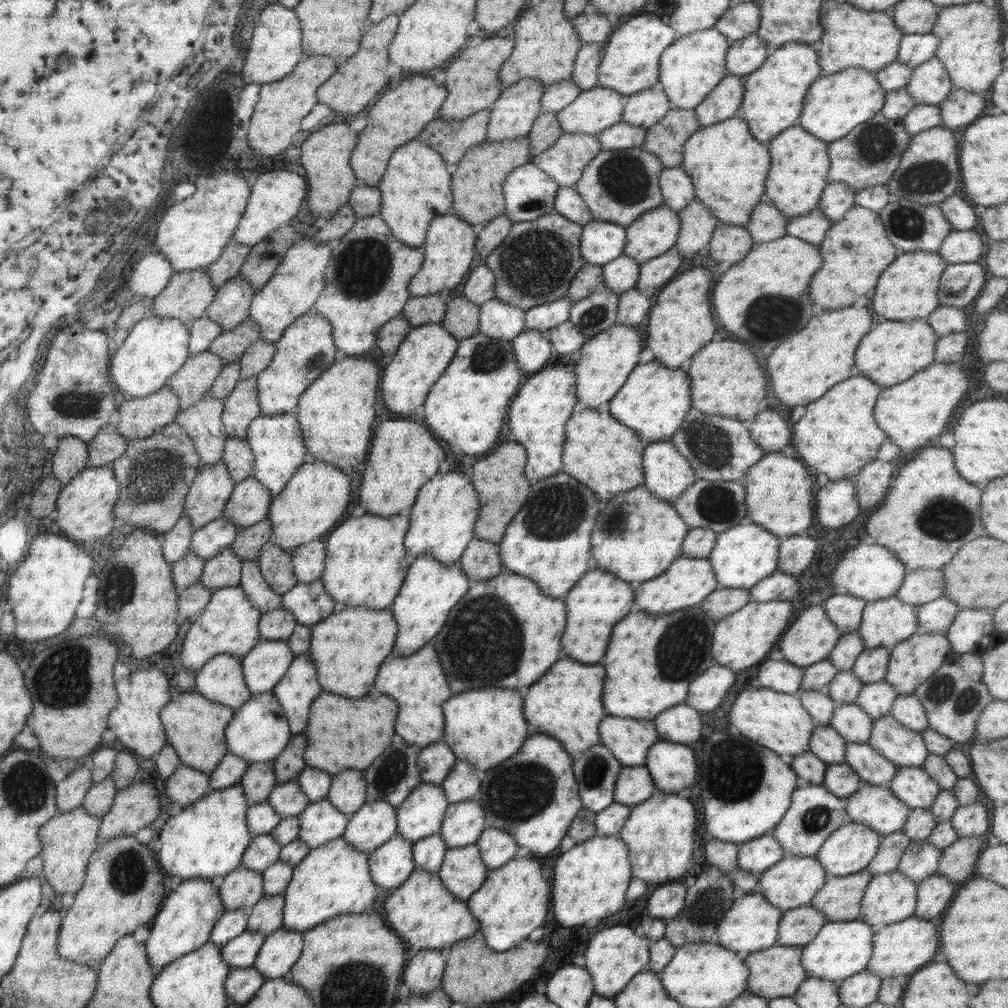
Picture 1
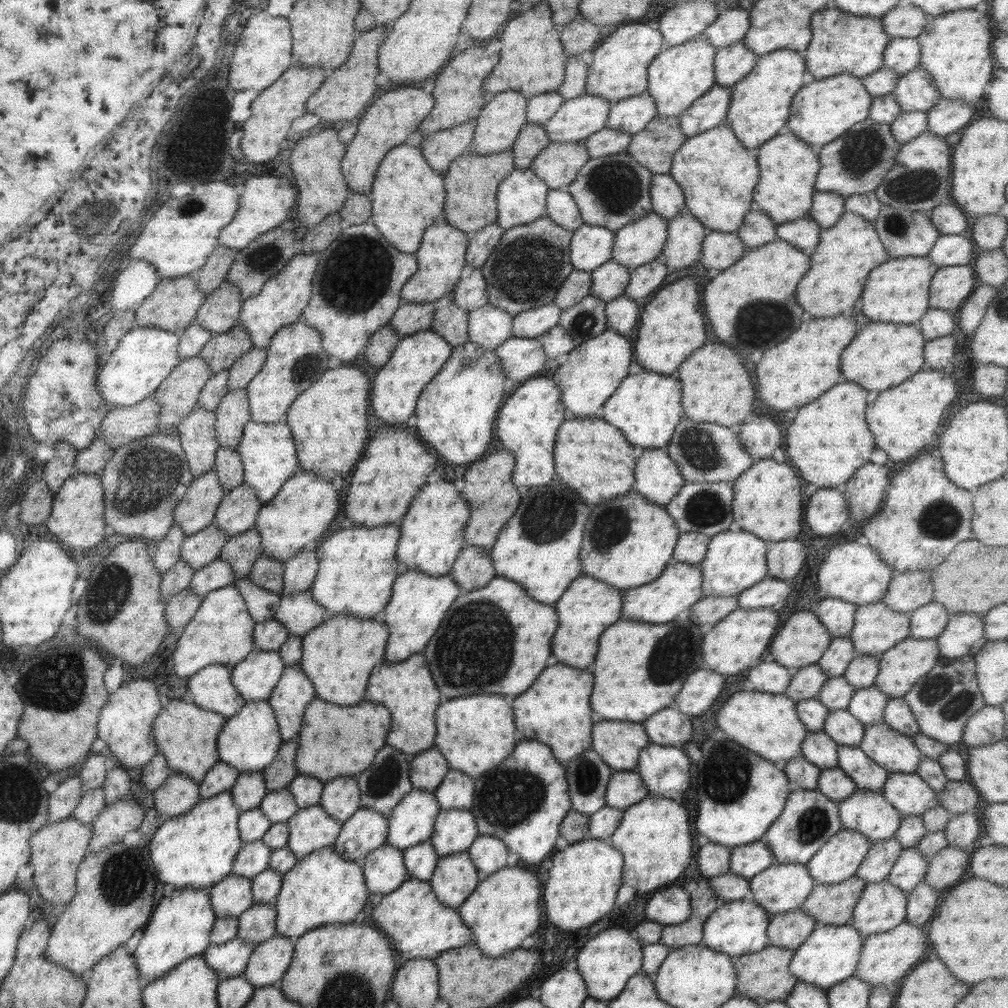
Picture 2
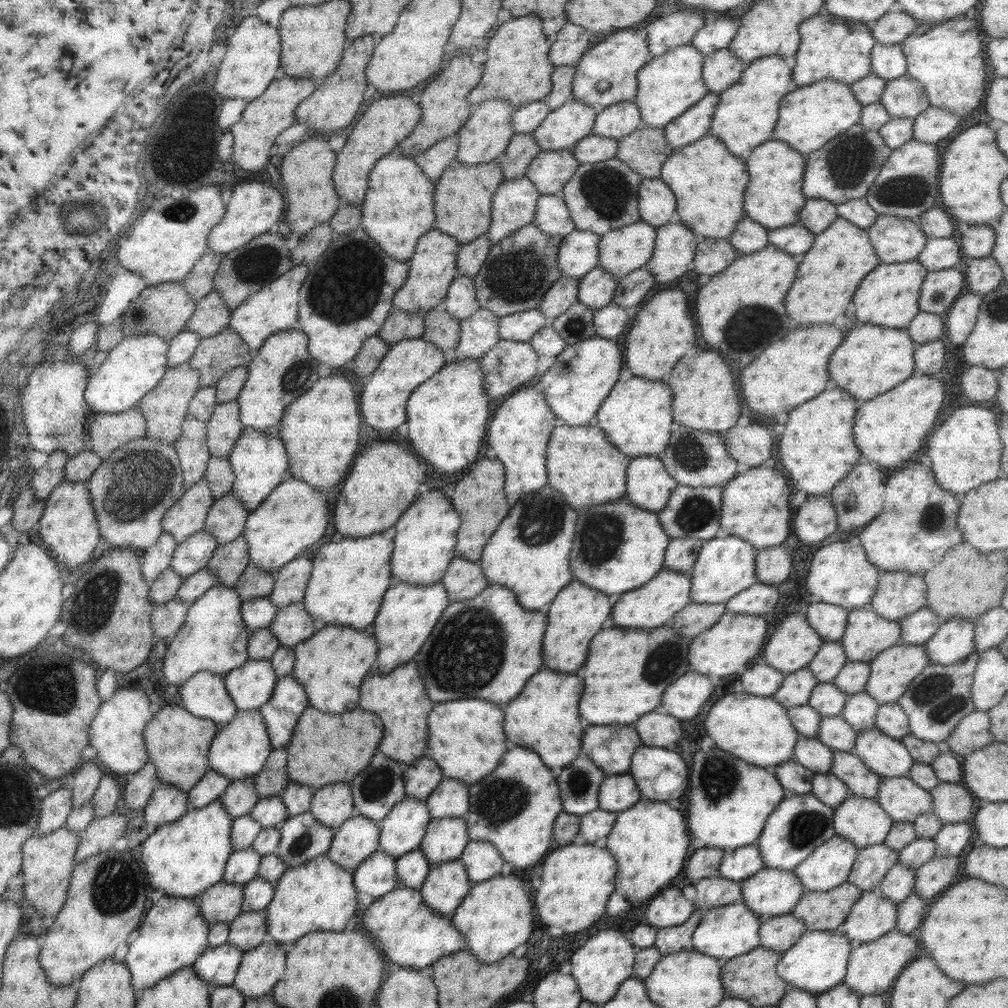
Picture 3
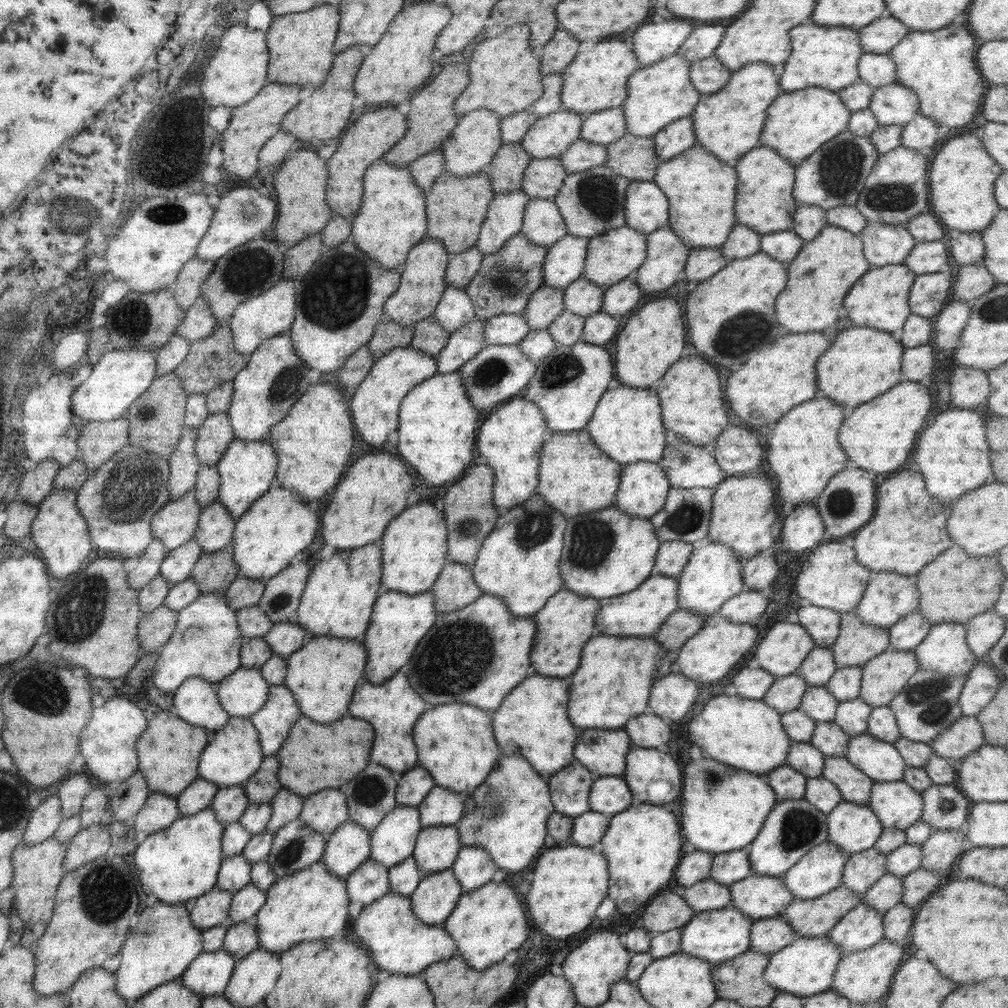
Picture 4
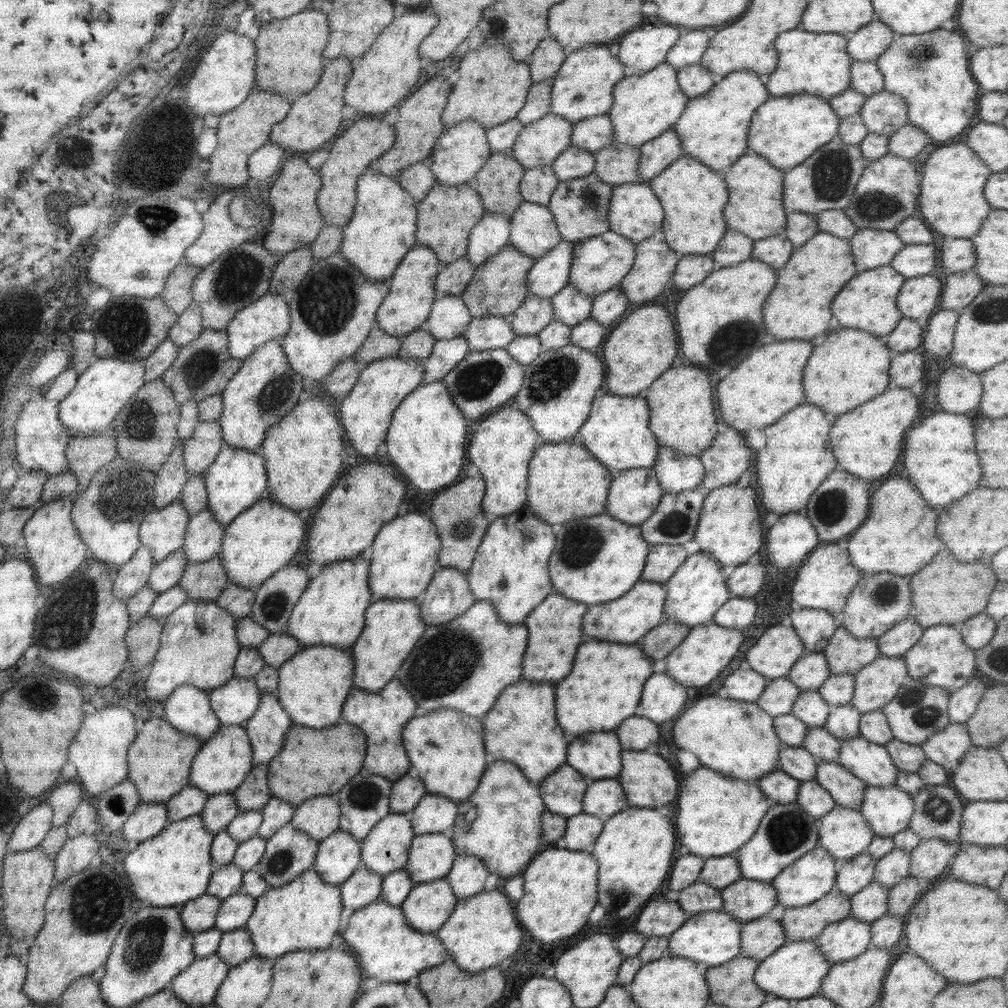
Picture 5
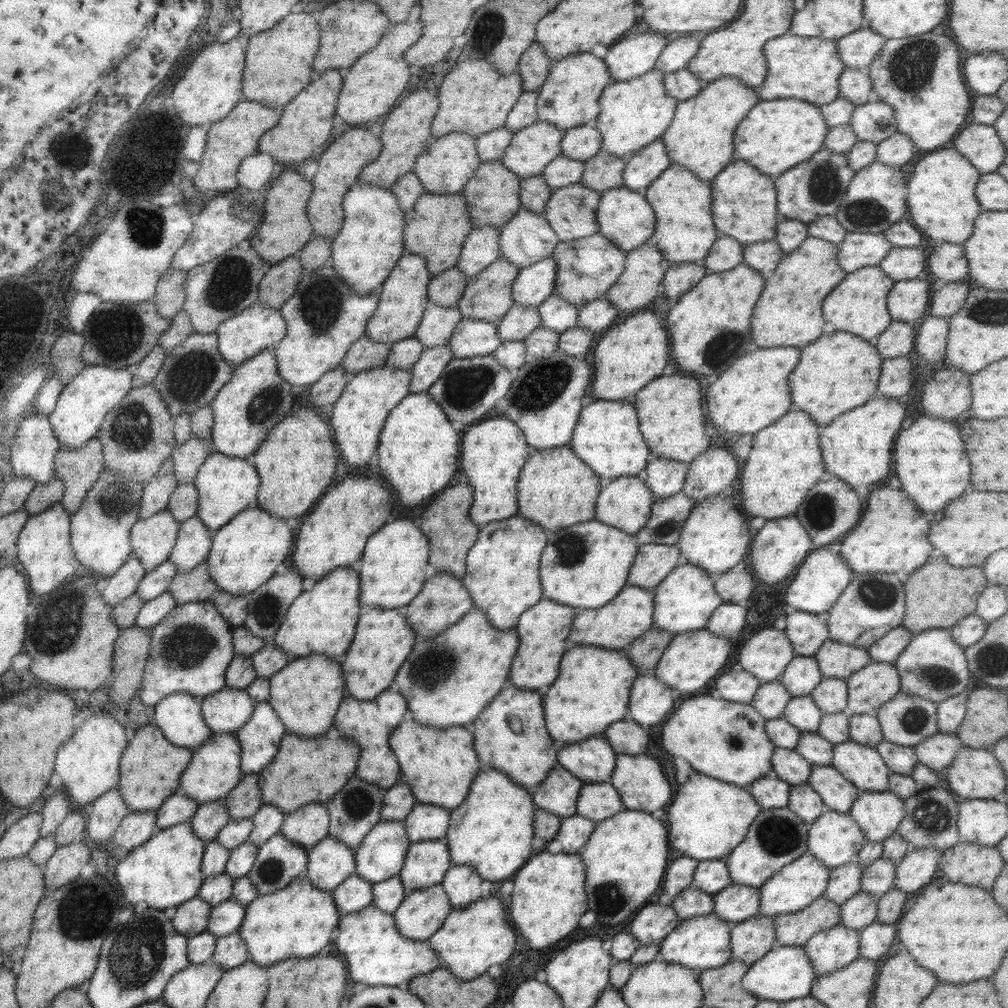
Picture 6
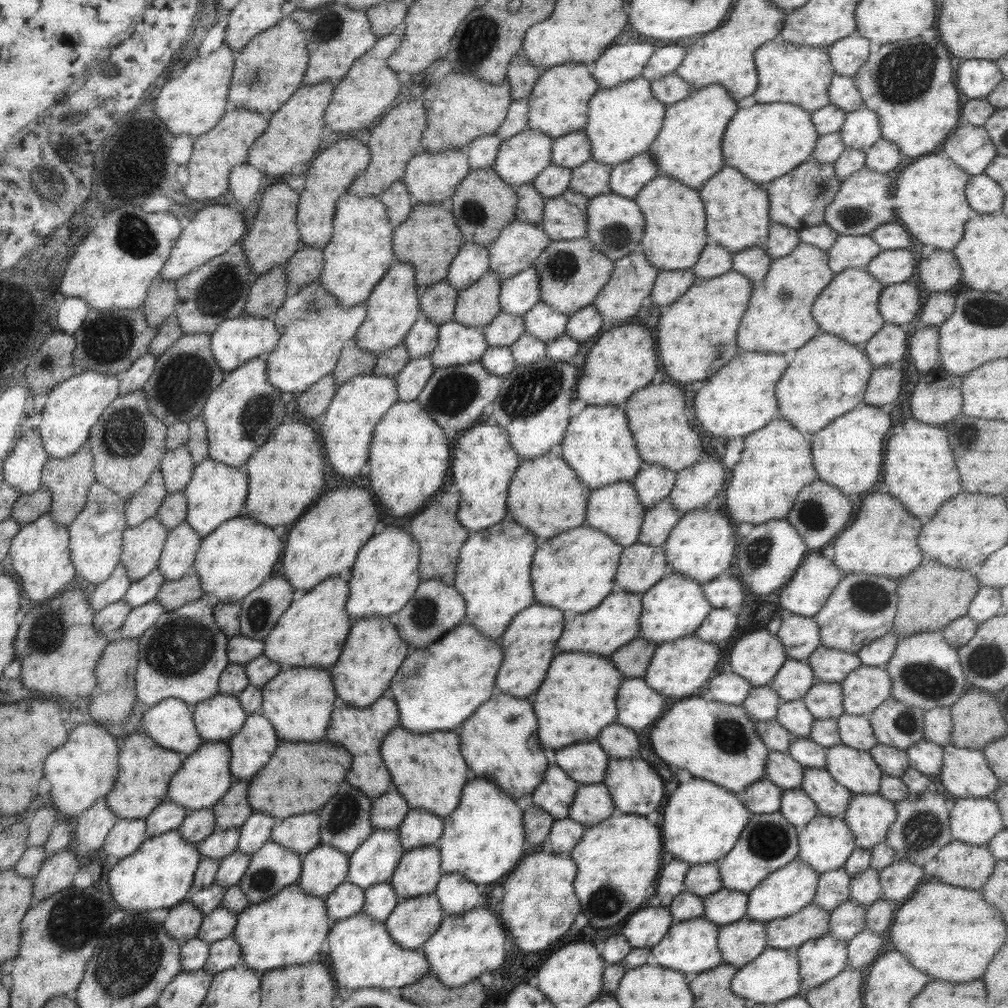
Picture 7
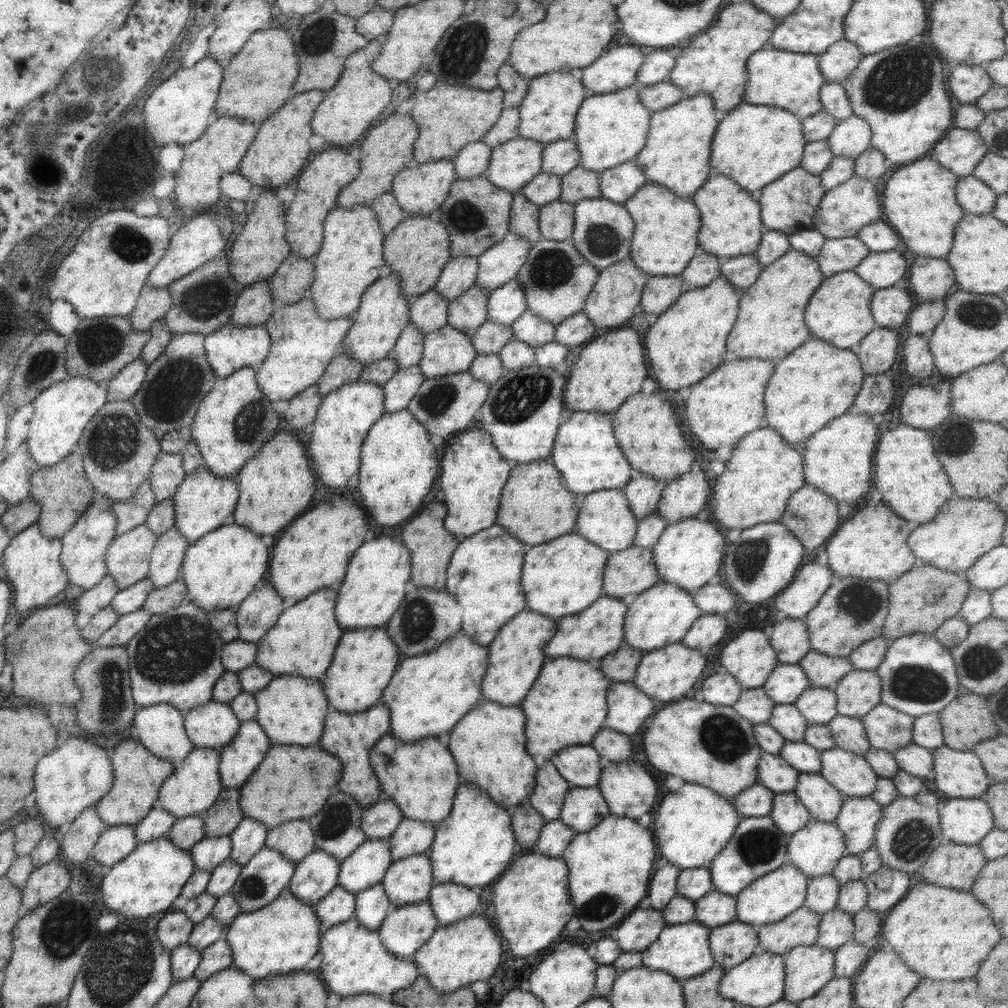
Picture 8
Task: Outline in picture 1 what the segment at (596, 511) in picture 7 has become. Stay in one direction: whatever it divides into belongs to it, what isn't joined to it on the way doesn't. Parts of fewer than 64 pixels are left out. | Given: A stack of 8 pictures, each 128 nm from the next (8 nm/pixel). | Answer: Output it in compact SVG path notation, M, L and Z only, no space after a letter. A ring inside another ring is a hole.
M669 441L647 444L641 460L642 488L669 504L691 486L696 476Z

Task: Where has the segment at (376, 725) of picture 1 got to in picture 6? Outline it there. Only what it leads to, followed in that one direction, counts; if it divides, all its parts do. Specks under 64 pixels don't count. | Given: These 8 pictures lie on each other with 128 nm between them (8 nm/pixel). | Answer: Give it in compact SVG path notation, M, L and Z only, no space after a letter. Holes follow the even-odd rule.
M283 734L279 741L279 750L275 758L257 773L259 792L263 805L269 804L286 815L307 804L324 804L337 790L341 789L347 778L353 776L359 746L353 746L351 738L327 738L327 774L323 774L321 766L325 756L319 752L319 744L315 737L301 738L295 734Z

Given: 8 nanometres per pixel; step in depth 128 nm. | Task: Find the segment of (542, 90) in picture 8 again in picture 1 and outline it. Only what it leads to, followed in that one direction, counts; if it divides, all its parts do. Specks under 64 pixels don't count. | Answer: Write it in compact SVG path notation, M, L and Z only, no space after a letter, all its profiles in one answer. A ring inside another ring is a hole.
M653 14L635 16L625 24L615 26L601 49L596 86L613 90L623 97L651 89L659 78L659 55L672 44L675 38L675 32Z

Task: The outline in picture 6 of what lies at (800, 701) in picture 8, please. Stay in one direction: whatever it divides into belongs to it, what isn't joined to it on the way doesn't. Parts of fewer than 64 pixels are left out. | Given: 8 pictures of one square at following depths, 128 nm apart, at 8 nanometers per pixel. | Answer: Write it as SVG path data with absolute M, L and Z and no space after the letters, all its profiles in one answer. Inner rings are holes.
M822 678L809 694L813 704L824 715L842 712L847 700L845 679Z

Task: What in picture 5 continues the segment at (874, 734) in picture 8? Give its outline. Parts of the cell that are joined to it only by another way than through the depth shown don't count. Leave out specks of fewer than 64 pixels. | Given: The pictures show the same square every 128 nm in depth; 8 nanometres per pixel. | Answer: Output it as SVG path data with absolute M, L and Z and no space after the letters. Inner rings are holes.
M907 678L897 689L896 696L885 703L880 708L880 712L887 721L893 740L918 746L934 732L941 731L949 724L946 714L948 698L947 692L943 692L935 686Z

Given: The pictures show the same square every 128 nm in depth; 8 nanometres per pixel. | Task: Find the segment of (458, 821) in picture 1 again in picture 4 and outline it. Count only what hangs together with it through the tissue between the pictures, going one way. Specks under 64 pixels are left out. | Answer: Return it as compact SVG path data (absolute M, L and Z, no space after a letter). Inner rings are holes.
M453 825L423 828L417 833L410 856L423 876L449 869L461 846Z

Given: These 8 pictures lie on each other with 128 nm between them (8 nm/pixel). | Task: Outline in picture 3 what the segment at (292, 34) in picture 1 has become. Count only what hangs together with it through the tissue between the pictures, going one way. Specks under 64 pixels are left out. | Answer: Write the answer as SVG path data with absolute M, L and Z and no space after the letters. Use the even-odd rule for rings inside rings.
M251 12L245 14L241 22L233 28L225 39L225 55L214 72L213 90L222 100L237 99L249 102L259 96L267 86L282 75L279 68L281 40L279 30L262 24Z

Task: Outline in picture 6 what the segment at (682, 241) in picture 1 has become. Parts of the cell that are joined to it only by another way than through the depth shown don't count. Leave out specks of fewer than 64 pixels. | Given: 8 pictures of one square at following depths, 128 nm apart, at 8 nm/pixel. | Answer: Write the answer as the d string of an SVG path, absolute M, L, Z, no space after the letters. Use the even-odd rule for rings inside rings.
M646 241L641 246L625 253L623 271L601 297L605 298L609 304L613 304L617 312L636 312L641 306L649 304L655 298L657 291L661 290L661 279L663 279L667 267L669 267L669 262L661 256L661 252L649 241Z

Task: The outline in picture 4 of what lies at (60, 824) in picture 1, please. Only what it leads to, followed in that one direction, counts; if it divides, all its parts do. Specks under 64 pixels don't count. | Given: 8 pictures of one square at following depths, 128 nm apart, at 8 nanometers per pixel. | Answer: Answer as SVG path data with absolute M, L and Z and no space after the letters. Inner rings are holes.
M50 837L37 844L15 847L11 851L11 877L10 887L13 890L13 904L17 916L23 924L33 927L37 922L47 923L52 916L55 904L55 889L65 874L63 870L63 855L65 855L67 844L61 844Z

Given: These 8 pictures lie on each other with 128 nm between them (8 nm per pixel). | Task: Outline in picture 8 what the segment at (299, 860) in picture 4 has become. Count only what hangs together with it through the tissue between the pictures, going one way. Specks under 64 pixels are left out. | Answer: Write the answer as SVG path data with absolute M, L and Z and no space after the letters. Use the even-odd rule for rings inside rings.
M263 845L241 867L237 879L226 894L231 894L235 898L239 914L260 910L287 888L289 879L293 875L293 869L295 869L293 861L285 860L281 854Z

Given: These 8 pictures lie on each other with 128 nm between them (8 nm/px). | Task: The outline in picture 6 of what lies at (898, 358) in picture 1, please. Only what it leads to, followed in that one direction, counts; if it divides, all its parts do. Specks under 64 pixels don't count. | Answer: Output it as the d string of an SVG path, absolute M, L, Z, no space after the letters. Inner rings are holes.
M834 331L817 337L813 342L799 348L799 362L787 376L789 400L791 400L790 410L799 410L799 412L807 414L817 428L825 427L839 414L861 406L877 394L877 379L879 379L881 361L873 343L863 341L859 336Z

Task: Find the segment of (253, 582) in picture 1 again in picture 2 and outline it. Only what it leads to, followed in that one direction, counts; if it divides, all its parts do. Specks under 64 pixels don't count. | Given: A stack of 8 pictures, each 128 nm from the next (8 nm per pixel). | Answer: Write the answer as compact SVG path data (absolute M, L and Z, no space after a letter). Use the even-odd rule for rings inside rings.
M247 576L239 578L233 585L242 596L247 614L253 618L253 622L263 622L272 618L278 607L279 595L255 586Z

